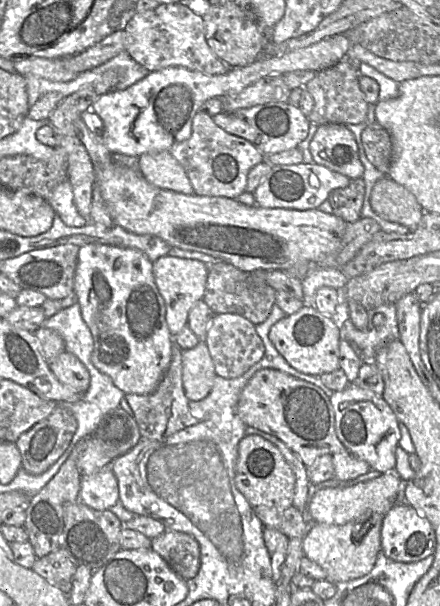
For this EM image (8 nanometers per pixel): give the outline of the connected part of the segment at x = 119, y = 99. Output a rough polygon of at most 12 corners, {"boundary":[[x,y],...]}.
{"boundary":[[337,34],[207,75],[149,72],[91,107],[111,154],[170,151],[210,98],[348,55]]}

